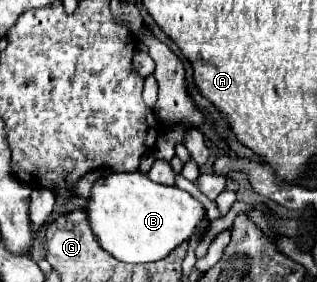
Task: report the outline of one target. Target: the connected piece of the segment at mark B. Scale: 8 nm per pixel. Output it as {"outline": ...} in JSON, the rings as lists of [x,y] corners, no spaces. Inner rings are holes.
{"outline":[[[111,173],[99,177],[85,205],[91,231],[101,247],[123,263],[151,263],[169,255],[179,243],[189,241],[201,225],[203,205],[187,191],[157,185],[147,173]]]}

